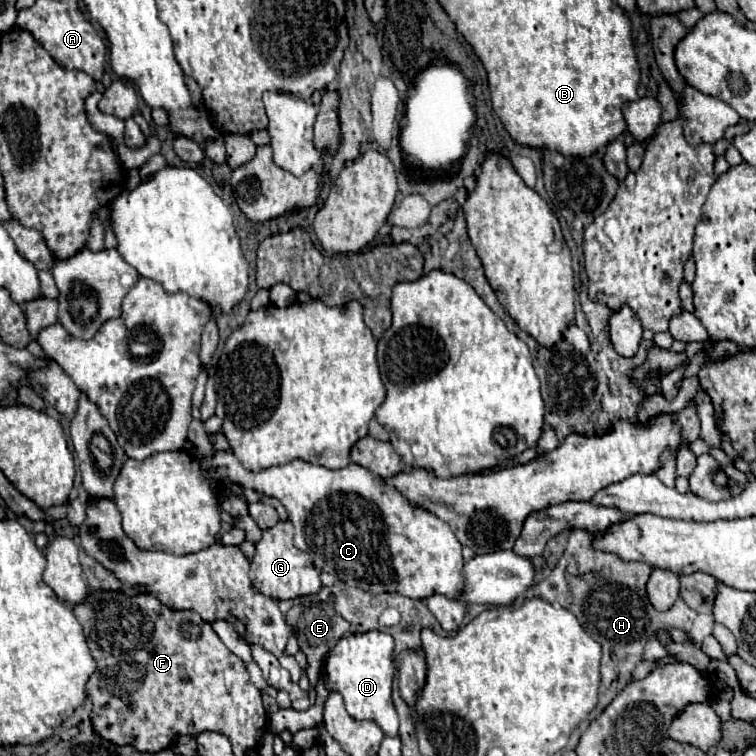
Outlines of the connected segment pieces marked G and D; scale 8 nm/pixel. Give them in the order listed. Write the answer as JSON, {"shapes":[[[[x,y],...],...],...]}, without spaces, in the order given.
{"shapes":[[[[279,521],[273,529],[263,531],[251,563],[251,579],[259,591],[271,595],[277,601],[315,595],[321,589],[319,569],[311,563],[311,557],[293,547],[293,525],[289,521]]],[[[385,631],[349,633],[337,641],[337,645],[325,657],[325,685],[329,691],[343,695],[347,713],[357,721],[375,721],[385,735],[397,735],[399,717],[391,699],[391,687],[395,677],[393,663],[395,641]]]]}

